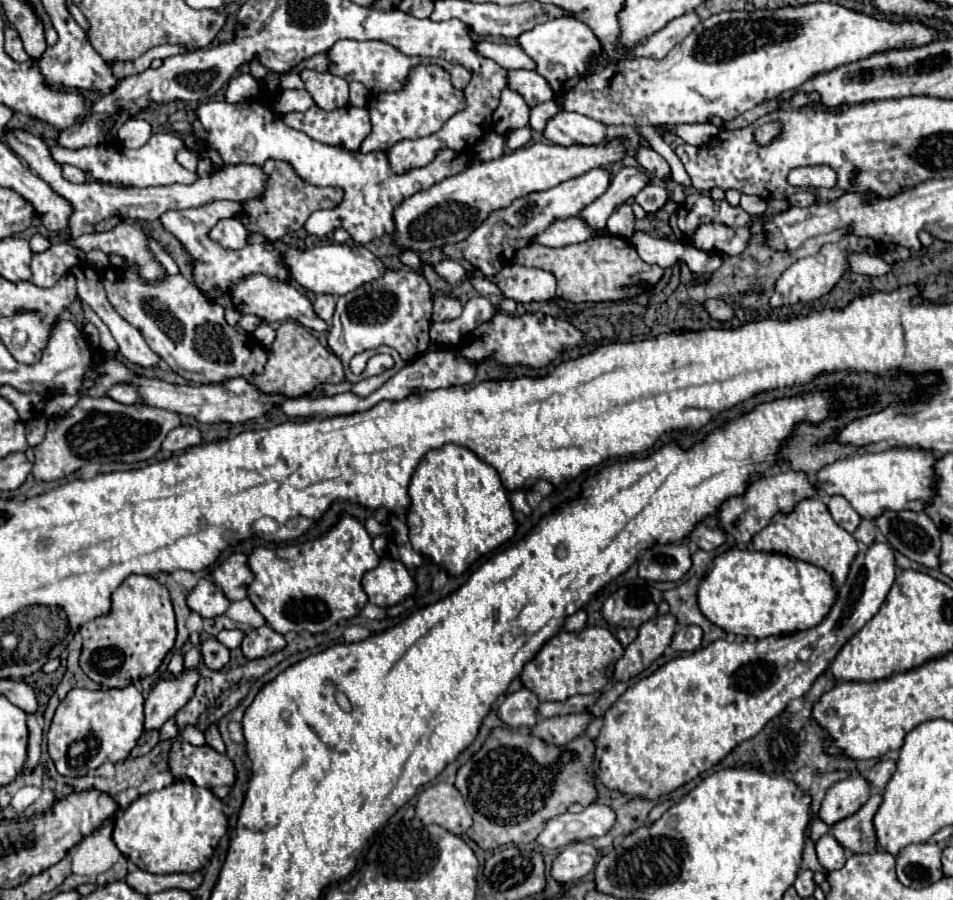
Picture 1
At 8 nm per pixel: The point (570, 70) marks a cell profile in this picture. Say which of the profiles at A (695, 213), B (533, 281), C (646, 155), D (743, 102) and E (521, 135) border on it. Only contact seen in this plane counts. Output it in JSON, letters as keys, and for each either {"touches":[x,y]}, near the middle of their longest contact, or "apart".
{"A":"apart","B":"apart","C":"apart","D":{"touches":[572,87]},"E":"apart"}

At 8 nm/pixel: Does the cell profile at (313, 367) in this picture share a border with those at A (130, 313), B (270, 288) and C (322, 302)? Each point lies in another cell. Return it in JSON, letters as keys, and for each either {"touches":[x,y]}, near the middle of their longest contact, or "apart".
{"A":{"touches":[263,366]},"B":{"touches":[298,322]},"C":"apart"}

